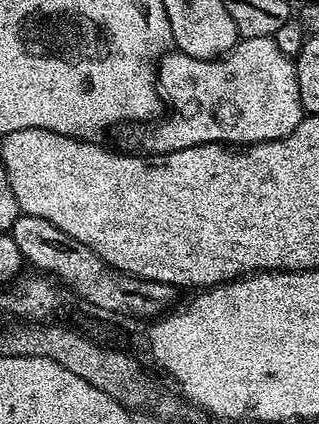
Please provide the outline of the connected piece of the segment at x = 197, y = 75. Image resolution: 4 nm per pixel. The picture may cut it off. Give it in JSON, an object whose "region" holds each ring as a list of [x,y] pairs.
{"region":[[[271,36],[238,39],[231,51],[212,60],[170,51],[157,65],[157,86],[164,107],[173,113],[165,124],[130,127],[125,136],[126,149],[164,154],[200,144],[262,144],[285,139],[303,119],[296,63],[279,50]]]}

